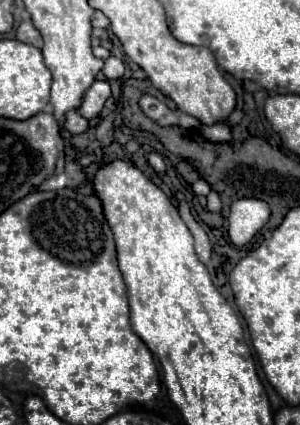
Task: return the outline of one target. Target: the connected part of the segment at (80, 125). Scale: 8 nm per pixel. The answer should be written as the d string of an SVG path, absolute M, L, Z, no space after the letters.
M70 110L66 114L66 128L70 134L82 134L90 128L90 120L84 118L82 114L78 114L78 110Z

